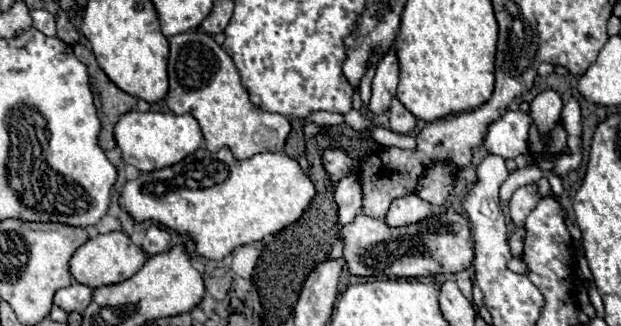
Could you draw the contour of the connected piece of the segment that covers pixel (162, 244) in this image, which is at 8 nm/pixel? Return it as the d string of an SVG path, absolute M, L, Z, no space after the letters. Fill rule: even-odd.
M150 227L146 231L146 237L142 241L142 249L146 255L158 255L158 253L164 253L166 247L170 243L170 235L160 229L160 227Z

